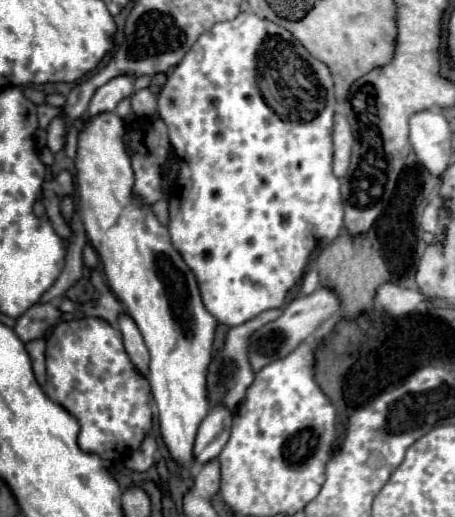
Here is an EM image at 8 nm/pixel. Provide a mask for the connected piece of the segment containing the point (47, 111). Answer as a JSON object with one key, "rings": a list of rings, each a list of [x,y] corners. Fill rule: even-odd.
{"rings":[[[39,104],[37,106],[37,118],[39,118],[39,126],[41,128],[47,128],[47,124],[55,118],[55,116],[59,116],[61,114],[61,110],[59,108],[53,108],[53,106],[49,106],[49,104]]]}

